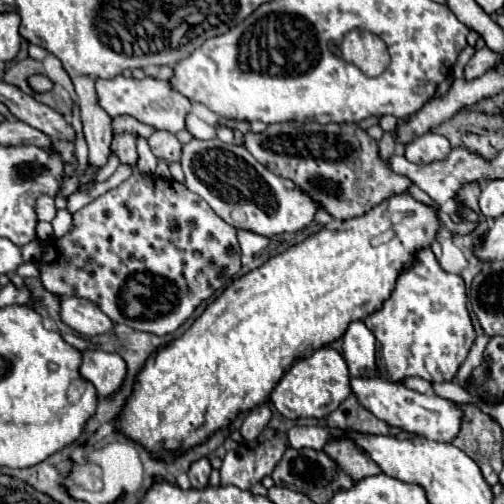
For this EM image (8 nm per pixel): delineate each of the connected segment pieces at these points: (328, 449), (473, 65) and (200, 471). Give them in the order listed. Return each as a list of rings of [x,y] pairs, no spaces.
[[[333,440],[325,444],[323,452],[331,460],[335,460],[337,466],[353,480],[361,480],[365,476],[373,476],[381,472],[379,466],[363,450],[359,450],[353,442],[349,444],[349,440]]]
[[[487,46],[481,48],[481,50],[477,50],[473,54],[473,58],[465,66],[465,80],[475,80],[475,78],[483,76],[485,72],[489,72],[495,66],[497,58],[499,56],[495,52],[491,52]]]
[[[201,458],[201,460],[195,460],[187,472],[189,476],[189,482],[193,488],[203,488],[207,486],[207,480],[209,480],[209,474],[211,474],[211,464],[207,458]]]

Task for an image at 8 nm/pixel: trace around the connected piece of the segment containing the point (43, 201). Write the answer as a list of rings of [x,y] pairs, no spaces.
[[[39,196],[37,198],[37,218],[39,220],[45,220],[45,222],[51,222],[53,216],[55,216],[55,204],[53,204],[53,198],[51,196]]]

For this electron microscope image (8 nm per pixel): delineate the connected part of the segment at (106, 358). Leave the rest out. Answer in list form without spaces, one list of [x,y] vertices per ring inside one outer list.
[[[87,350],[83,352],[83,364],[79,372],[97,388],[101,398],[109,398],[121,390],[127,374],[127,364],[119,354]]]

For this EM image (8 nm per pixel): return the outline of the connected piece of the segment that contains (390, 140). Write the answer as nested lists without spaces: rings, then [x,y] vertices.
[[[387,132],[381,140],[379,140],[379,148],[381,148],[381,158],[385,158],[385,156],[389,156],[389,154],[393,154],[395,152],[395,146],[397,146],[397,140],[395,140],[397,136],[395,136],[395,132],[391,134],[391,132]]]

